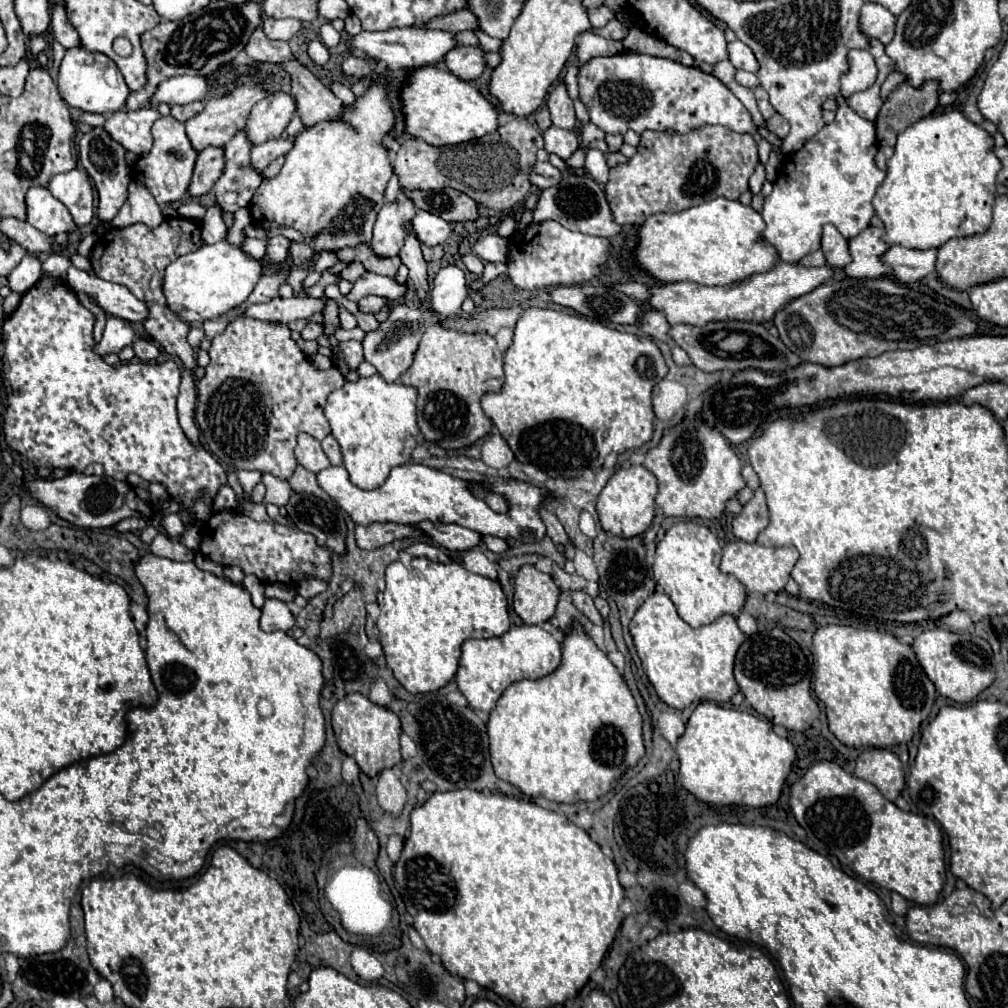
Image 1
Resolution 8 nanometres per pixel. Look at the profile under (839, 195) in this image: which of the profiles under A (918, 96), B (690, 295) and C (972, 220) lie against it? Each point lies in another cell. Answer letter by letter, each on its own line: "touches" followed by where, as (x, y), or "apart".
A: touches (876, 134)
B: touches (788, 261)
C: touches (875, 192)

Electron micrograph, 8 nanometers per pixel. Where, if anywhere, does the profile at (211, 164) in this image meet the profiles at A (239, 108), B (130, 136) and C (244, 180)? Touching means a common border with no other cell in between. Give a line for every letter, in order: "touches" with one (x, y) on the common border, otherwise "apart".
A: touches (211, 145)
B: apart
C: touches (223, 170)

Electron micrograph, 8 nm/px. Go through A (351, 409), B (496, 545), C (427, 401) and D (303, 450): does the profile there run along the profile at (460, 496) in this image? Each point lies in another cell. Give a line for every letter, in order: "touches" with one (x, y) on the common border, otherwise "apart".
A: touches (376, 487)
B: touches (493, 535)
C: apart
D: touches (322, 469)

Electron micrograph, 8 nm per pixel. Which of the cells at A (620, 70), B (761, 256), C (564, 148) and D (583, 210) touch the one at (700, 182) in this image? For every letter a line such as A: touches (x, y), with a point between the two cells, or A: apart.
A: touches (695, 128)
B: touches (687, 208)
C: apart
D: touches (610, 207)

